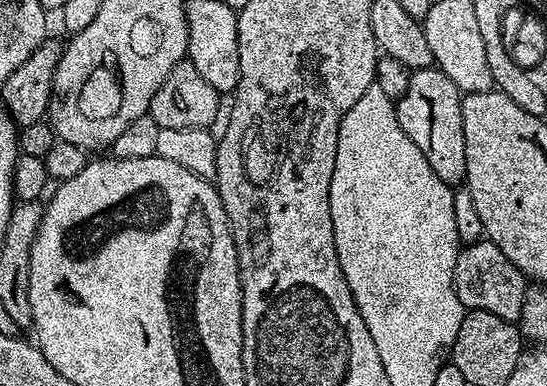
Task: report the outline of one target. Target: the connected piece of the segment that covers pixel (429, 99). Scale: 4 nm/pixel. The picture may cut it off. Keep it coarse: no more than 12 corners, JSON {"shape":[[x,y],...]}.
{"shape":[[413,72],[398,120],[440,181],[466,178],[463,92]]}

